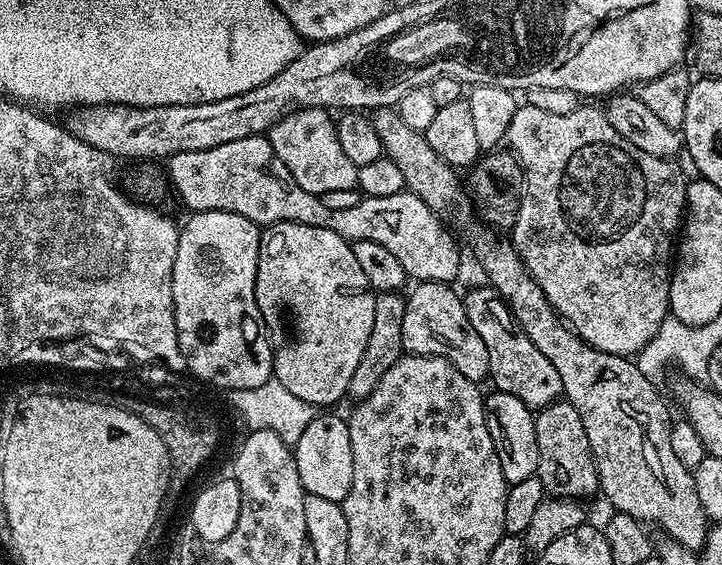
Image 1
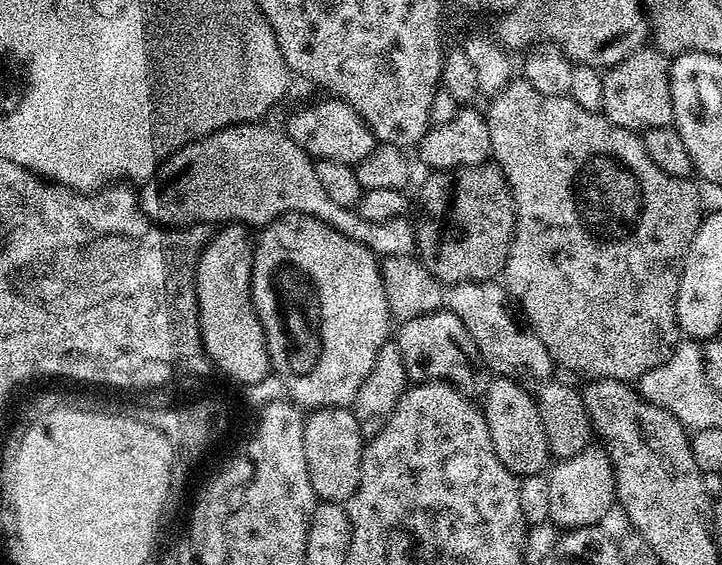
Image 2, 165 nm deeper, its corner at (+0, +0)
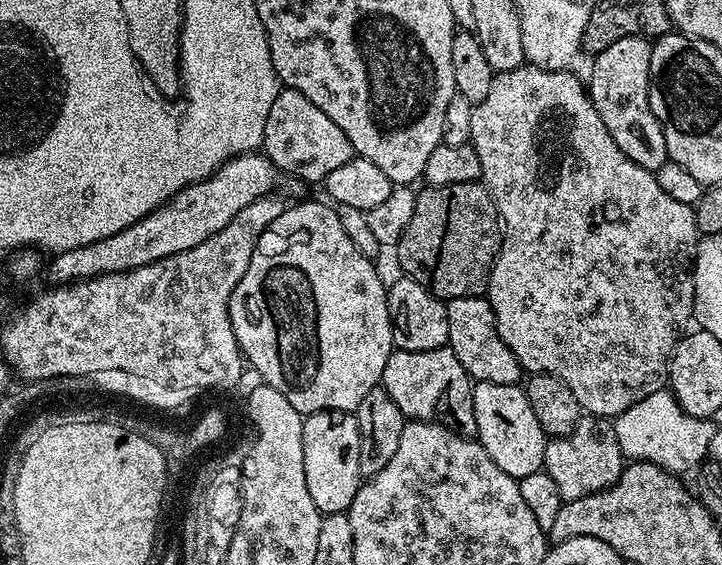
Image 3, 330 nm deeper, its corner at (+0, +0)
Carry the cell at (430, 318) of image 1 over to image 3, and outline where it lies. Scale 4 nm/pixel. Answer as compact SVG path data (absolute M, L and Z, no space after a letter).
M396 348L386 362L382 386L394 398L398 410L408 420L430 420L469 438L476 435L472 377L462 370L462 362L454 358L451 348L434 350L402 350Z

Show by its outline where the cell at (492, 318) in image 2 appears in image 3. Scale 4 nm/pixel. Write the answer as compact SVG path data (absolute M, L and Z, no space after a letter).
M463 296L447 301L448 309L448 342L454 358L462 362L462 370L476 382L498 382L499 384L519 385L522 380L522 369L518 358L502 342L494 318L494 310L484 296Z

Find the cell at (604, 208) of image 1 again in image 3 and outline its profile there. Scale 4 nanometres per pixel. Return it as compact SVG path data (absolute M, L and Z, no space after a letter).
M529 63L509 72L495 73L486 98L482 98L482 102L475 104L472 109L470 143L478 154L482 183L494 198L502 225L500 253L488 279L486 298L494 310L502 342L510 346L514 358L518 358L525 373L562 378L562 382L574 390L574 398L578 398L581 409L587 415L615 418L634 406L634 402L661 391L668 384L668 362L672 359L672 351L680 337L685 335L689 327L688 320L690 324L693 319L692 261L696 258L698 243L696 209L693 205L683 204L678 198L670 198L670 194L658 186L653 173L630 162L630 158L618 150L618 142L610 138L606 126L602 126L602 118L598 118L598 110L594 110L585 81L579 80L574 73L572 70L542 70Z

